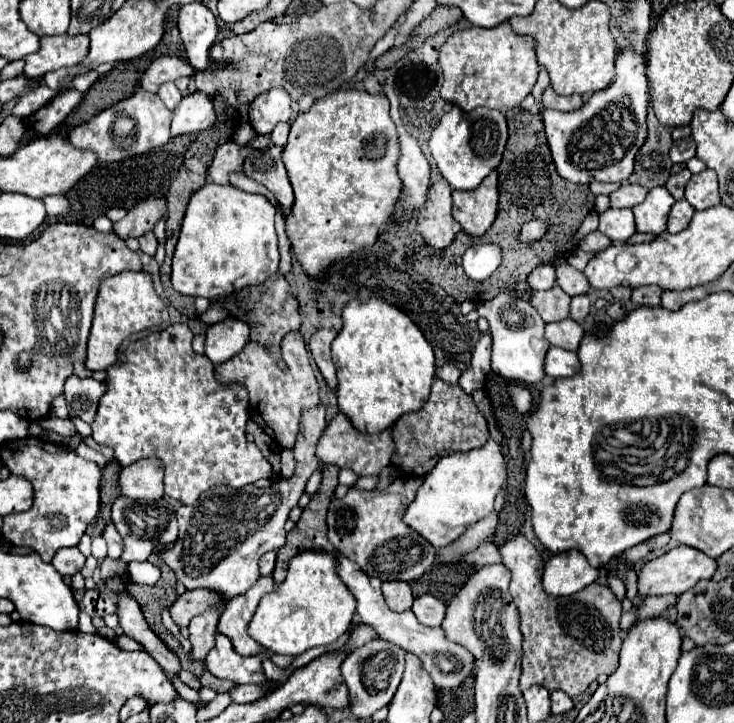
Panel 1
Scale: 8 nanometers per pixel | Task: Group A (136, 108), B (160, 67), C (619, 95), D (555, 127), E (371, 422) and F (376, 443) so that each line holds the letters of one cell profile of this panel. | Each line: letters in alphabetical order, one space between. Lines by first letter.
A
B
C D
E
F

